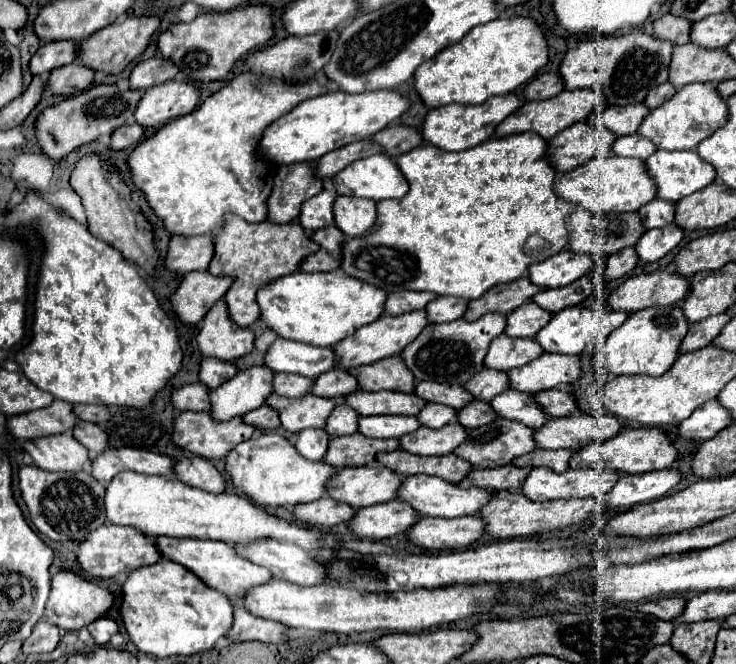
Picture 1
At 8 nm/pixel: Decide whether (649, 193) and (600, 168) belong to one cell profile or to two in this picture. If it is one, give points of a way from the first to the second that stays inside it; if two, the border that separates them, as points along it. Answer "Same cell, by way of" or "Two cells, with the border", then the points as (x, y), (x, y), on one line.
Same cell, by way of (643, 180), (626, 176)

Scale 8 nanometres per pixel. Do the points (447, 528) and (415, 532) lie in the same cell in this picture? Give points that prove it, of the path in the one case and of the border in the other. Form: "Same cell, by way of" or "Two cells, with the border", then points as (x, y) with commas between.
Same cell, by way of (431, 530)

